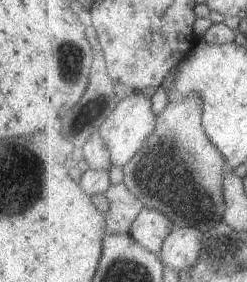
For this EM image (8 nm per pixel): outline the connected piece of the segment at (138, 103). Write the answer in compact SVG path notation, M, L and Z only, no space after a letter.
M134 91L128 98L125 98L117 106L115 118L111 118L110 123L101 128L103 138L110 147L113 164L125 168L143 150L143 146L149 142L157 126L158 116L153 110L153 100L149 96L142 91Z

